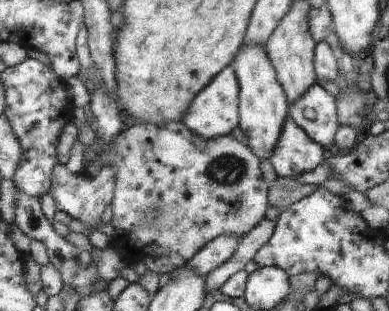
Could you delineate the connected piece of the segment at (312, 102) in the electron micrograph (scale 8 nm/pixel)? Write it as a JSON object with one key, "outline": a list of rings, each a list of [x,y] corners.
{"outline":[[[315,84],[303,97],[288,107],[289,119],[303,129],[327,153],[334,149],[334,135],[338,128],[336,101],[332,95]]]}

